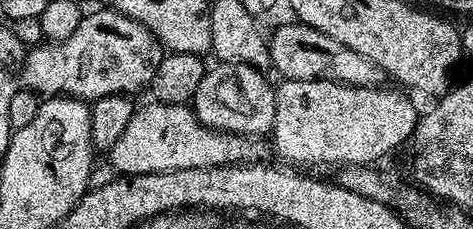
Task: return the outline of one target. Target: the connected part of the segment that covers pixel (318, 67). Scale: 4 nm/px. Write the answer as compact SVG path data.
M291 21L282 23L269 36L270 62L273 70L279 71L282 79L296 81L312 81L313 79L327 79L337 83L347 83L357 87L376 87L383 82L384 72L380 65L368 61L356 49L348 49L348 45L340 45L336 37L328 37L328 33L320 33L307 23Z

